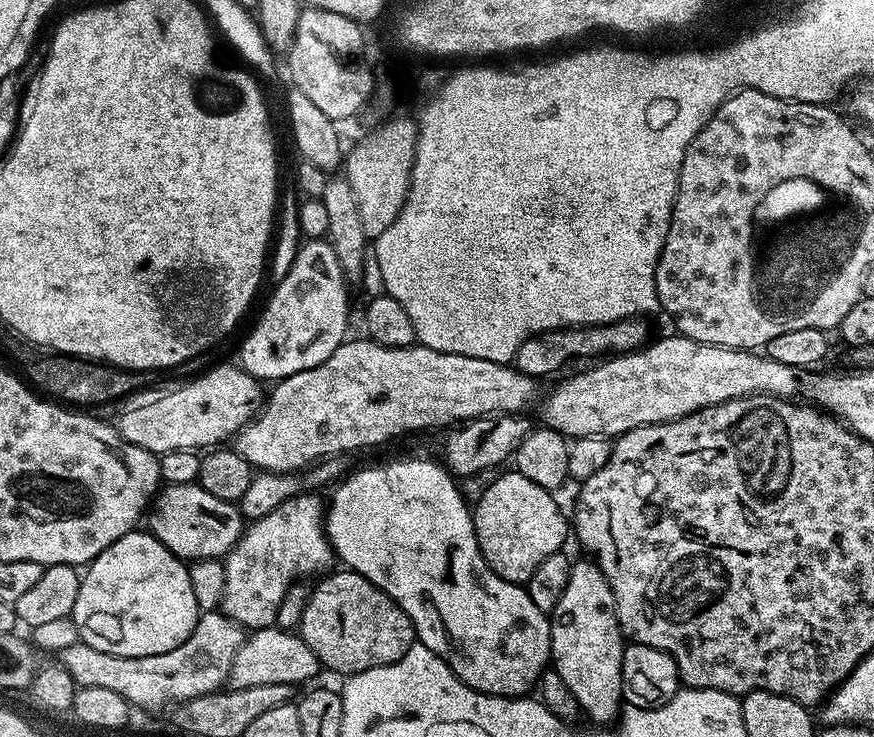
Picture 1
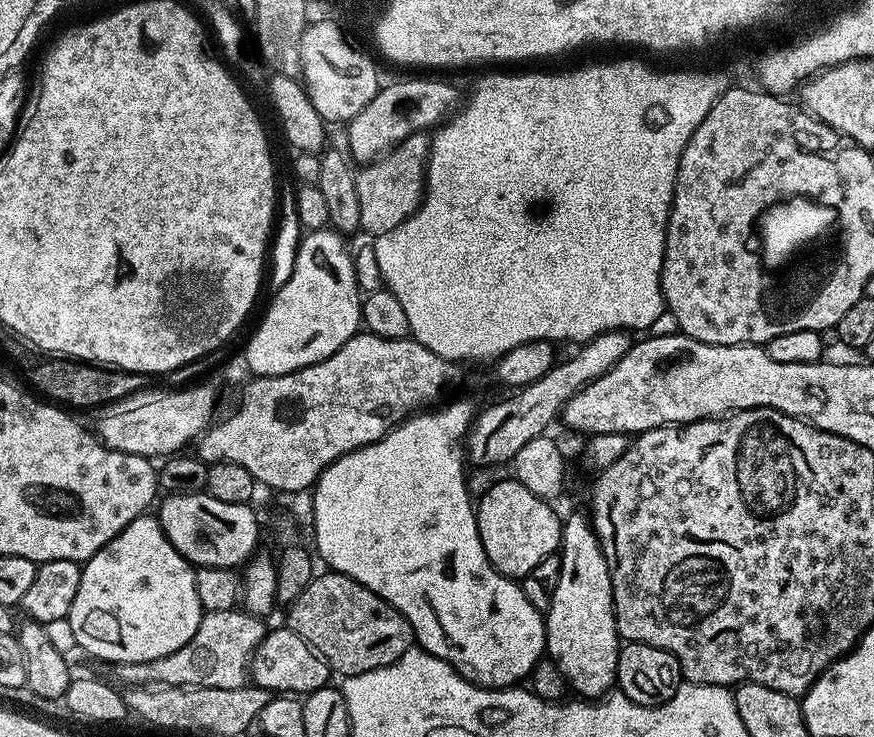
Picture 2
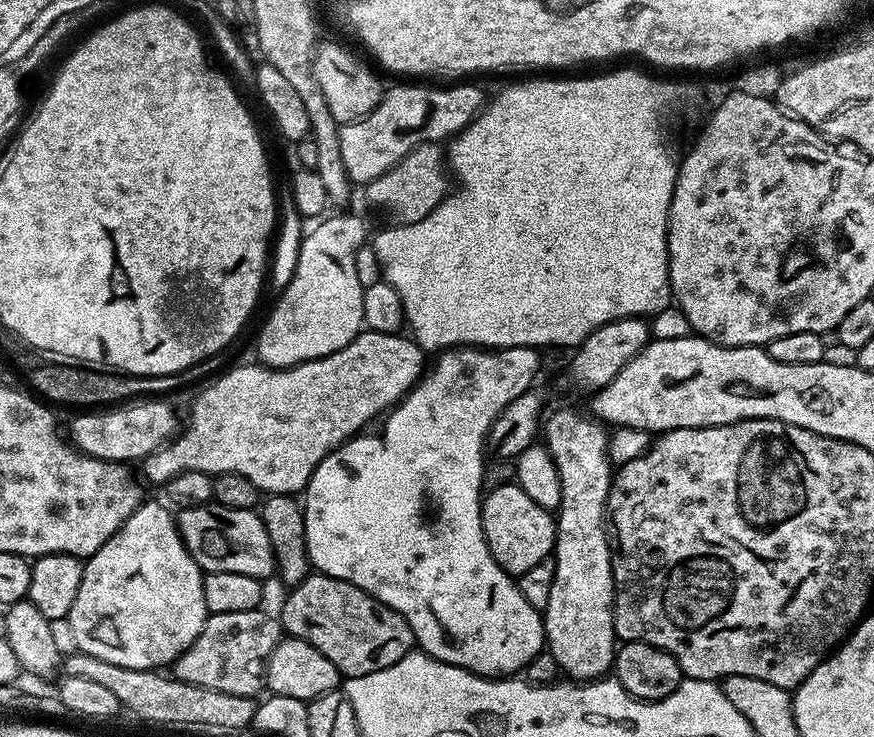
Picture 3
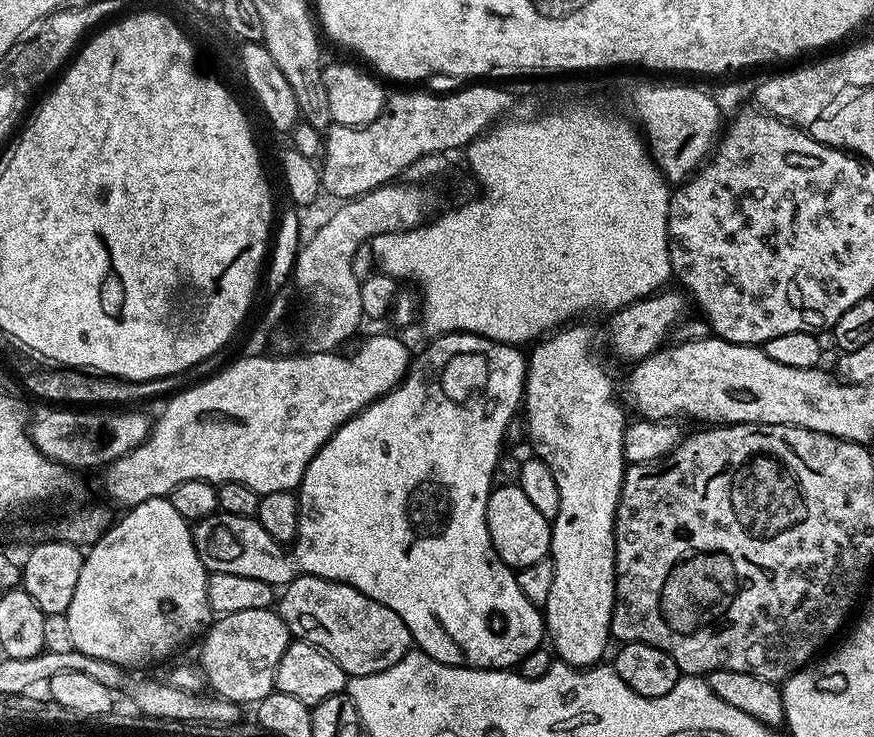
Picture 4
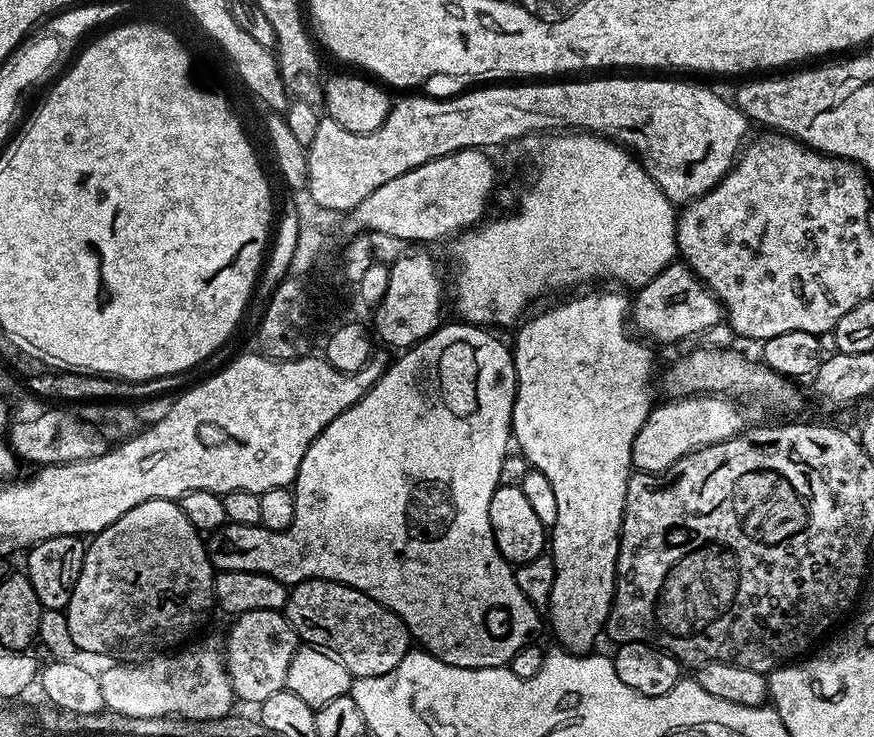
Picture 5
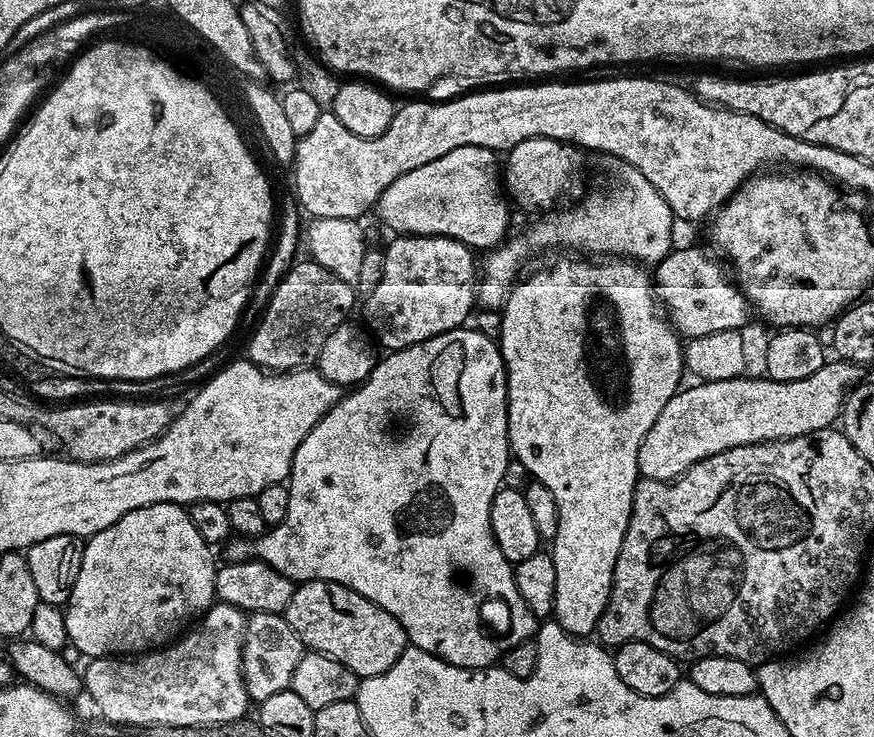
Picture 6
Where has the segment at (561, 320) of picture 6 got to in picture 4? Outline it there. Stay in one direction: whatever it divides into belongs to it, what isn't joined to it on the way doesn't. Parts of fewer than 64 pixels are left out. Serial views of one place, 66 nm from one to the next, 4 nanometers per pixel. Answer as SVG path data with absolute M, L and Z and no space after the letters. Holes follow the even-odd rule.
M574 322L569 326L561 327L559 330L543 337L535 345L531 353L527 353L528 377L524 380L524 398L522 401L523 411L528 411L528 440L532 443L535 455L546 466L550 466L550 474L554 474L554 482L558 482L558 514L551 521L552 525L552 546L550 559L554 562L554 586L550 586L550 598L546 598L546 606L542 609L542 615L546 625L546 636L554 649L555 655L565 664L573 668L590 668L605 659L604 651L608 648L608 640L612 636L612 610L616 606L616 507L620 501L620 487L624 481L624 469L626 461L624 458L624 420L625 405L616 401L616 384L608 377L608 368L600 361L596 353L596 340L592 337L590 329L584 322Z

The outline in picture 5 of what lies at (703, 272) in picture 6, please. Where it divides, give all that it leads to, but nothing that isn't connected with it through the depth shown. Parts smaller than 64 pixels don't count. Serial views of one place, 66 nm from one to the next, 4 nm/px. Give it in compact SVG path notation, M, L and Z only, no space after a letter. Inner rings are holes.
M683 262L667 264L657 276L650 278L650 282L635 289L630 300L631 327L641 337L657 340L660 344L676 344L691 336L700 338L721 320L720 301Z

